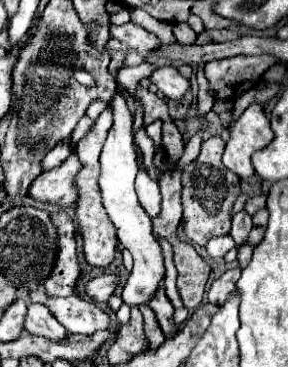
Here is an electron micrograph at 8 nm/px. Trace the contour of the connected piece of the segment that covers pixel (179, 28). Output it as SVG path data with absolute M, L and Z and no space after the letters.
M187 22L173 24L173 34L175 34L177 42L181 42L181 44L195 44L195 40L197 40L197 34L189 28Z

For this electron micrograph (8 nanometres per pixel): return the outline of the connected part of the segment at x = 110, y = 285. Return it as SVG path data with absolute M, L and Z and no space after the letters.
M101 274L101 276L97 276L97 278L87 282L85 294L91 300L95 300L95 302L107 302L107 298L115 292L117 284L119 284L119 276L115 276L115 274Z

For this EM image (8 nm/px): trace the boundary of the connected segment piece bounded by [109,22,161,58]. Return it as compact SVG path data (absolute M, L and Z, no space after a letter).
M127 22L127 24L123 24L123 26L111 24L111 26L109 26L109 34L111 34L113 38L129 44L129 48L131 48L133 52L137 52L137 54L141 54L141 56L145 56L145 58L151 56L151 54L161 46L159 40L157 40L151 32L147 32L145 28L133 24L133 22Z

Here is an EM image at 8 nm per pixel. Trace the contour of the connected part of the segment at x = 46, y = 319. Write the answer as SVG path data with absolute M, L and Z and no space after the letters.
M29 304L29 312L25 318L25 330L35 336L43 336L49 340L63 340L67 336L65 328L59 326L55 318L51 318L51 312L45 306Z

